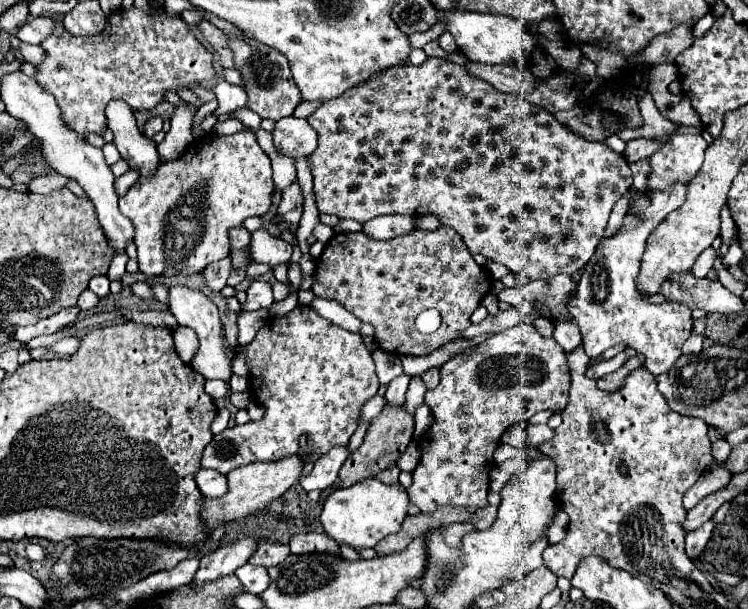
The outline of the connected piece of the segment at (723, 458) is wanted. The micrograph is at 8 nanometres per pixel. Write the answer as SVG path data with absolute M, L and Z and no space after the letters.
M726 439L712 443L712 457L714 457L714 462L720 463L720 465L726 463L728 461L728 451L732 451L732 447L728 445Z

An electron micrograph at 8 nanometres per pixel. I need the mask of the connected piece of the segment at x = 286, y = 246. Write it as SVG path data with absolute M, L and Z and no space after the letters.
M254 231L250 253L252 253L252 261L268 263L274 267L274 265L290 261L292 245L284 239L276 239L276 237L268 235L266 231Z

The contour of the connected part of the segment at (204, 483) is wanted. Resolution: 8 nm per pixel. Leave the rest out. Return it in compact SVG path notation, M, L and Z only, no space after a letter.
M200 469L196 473L196 485L204 497L222 497L228 489L226 477L212 469Z

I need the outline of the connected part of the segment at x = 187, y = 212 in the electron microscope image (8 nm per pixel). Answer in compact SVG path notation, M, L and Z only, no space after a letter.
M240 131L234 135L206 133L194 139L186 153L176 161L160 163L156 175L138 179L130 191L120 199L120 213L134 225L134 241L138 247L138 265L146 275L190 275L204 271L206 265L230 255L230 229L242 227L248 217L264 215L272 205L270 195L274 191L272 169L268 155L260 149L252 131Z

